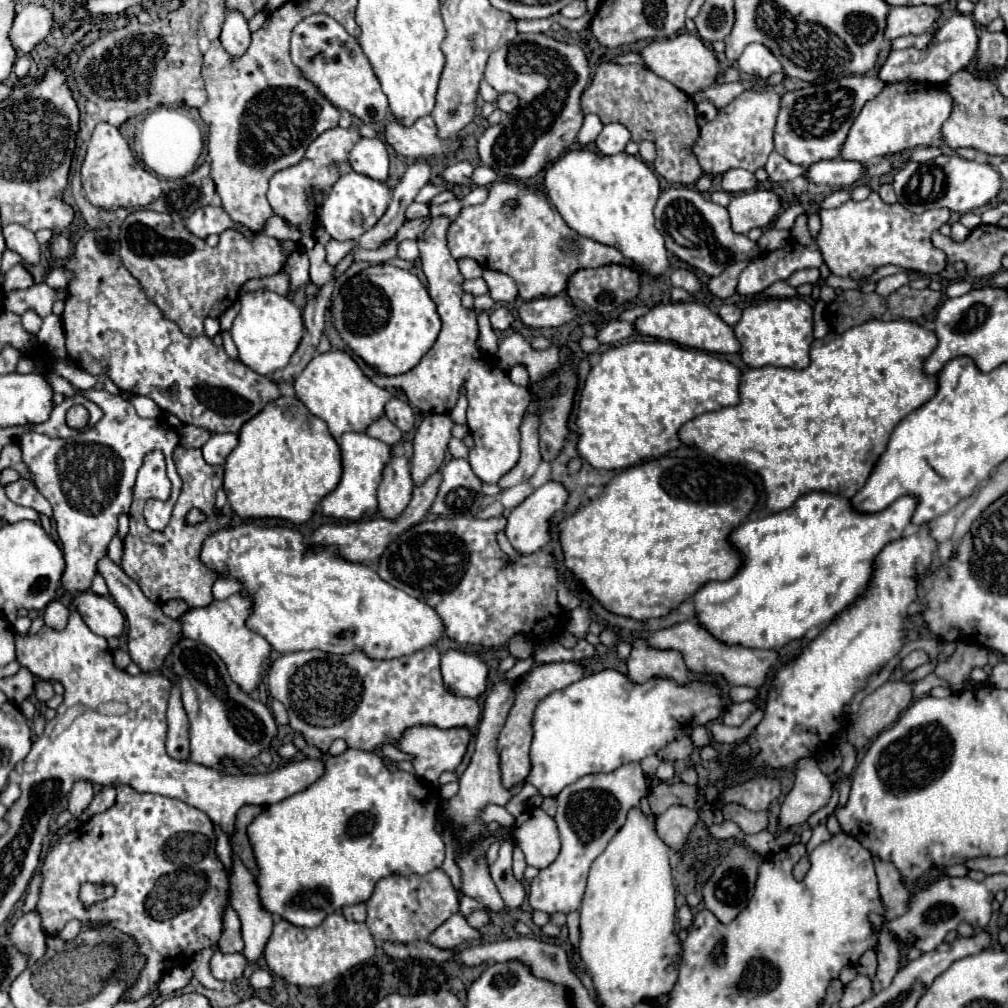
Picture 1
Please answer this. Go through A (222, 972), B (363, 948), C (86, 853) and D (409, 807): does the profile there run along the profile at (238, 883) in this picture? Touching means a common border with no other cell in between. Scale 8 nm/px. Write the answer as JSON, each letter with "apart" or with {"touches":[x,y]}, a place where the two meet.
{"A":{"touches":[245,958]},"B":{"touches":[268,939]},"C":{"touches":[228,886]},"D":{"touches":[260,899]}}

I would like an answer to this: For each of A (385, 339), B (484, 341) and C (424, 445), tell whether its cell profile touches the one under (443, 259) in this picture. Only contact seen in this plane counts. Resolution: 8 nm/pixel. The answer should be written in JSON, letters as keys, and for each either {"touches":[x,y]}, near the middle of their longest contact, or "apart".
{"A":{"touches":[431,346]},"B":{"touches":[477,338]},"C":{"touches":[435,413]}}

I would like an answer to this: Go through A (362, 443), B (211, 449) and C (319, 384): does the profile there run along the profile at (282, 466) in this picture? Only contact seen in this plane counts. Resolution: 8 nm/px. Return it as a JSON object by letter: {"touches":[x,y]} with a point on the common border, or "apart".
{"A":{"touches":[340,475]},"B":{"touches":[232,449]},"C":{"touches":[317,417]}}

